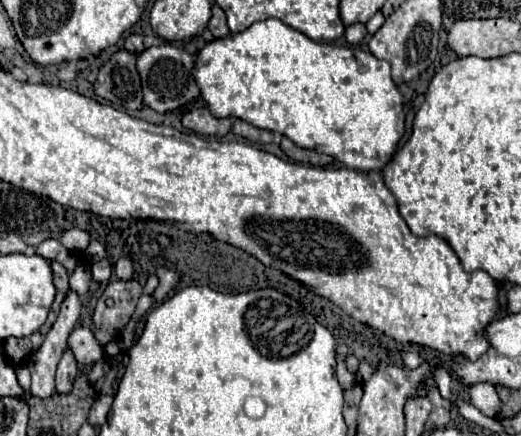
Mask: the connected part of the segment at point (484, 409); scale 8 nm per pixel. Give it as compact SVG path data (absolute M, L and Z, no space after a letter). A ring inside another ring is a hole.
M477 383L477 385L473 385L469 389L469 395L471 395L471 403L481 413L485 413L487 417L495 417L501 411L501 401L499 401L493 385L489 385L489 383Z

